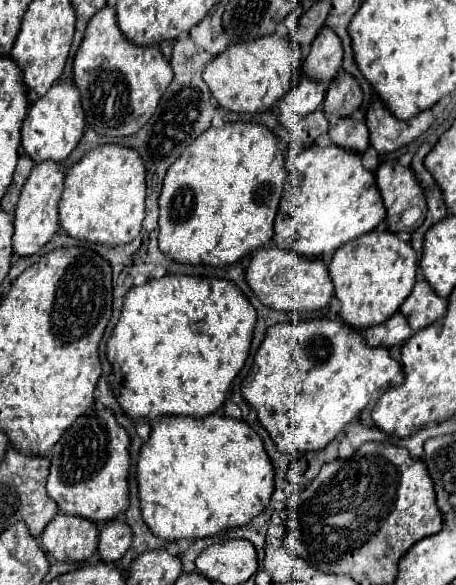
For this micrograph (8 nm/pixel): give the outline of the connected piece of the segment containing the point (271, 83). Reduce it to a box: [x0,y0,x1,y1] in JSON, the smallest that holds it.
[203,35,301,113]

